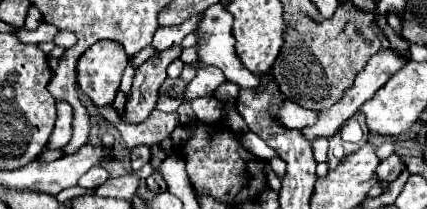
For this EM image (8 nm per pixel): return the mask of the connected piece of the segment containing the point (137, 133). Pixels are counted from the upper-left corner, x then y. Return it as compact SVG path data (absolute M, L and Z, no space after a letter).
M97 107L97 110L102 117L121 132L121 136L129 148L133 148L135 144L149 144L151 146L155 142L163 142L179 126L177 112L165 114L165 112L153 110L147 120L143 120L139 124L127 124L127 122L120 120L113 107Z

